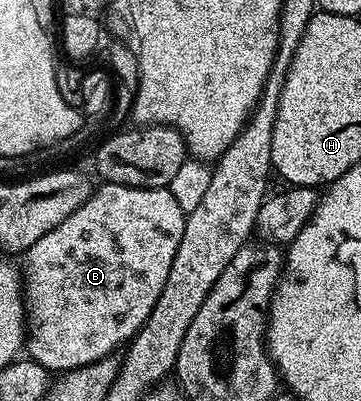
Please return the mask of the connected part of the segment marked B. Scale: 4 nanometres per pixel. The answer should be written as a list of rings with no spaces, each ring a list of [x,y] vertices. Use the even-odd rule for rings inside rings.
[[[109,183],[99,186],[64,223],[52,227],[48,235],[40,235],[24,254],[26,269],[24,265],[21,270],[22,300],[26,306],[24,349],[29,360],[58,375],[111,356],[138,334],[138,328],[146,322],[152,307],[156,307],[164,283],[168,283],[176,247],[184,239],[186,214],[180,203],[172,199],[169,188],[141,189]]]

